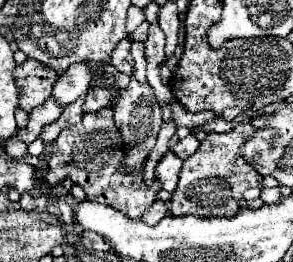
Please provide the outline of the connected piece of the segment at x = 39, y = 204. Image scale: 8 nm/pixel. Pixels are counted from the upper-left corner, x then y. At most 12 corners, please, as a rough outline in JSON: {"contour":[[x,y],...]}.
{"contour":[[23,194],[19,206],[27,210],[47,210],[49,200]]}

